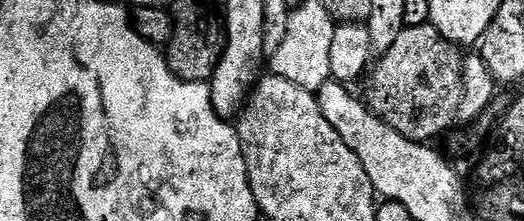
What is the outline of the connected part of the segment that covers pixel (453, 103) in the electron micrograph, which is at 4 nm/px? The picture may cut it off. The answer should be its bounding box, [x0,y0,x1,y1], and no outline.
[366,23,464,142]

